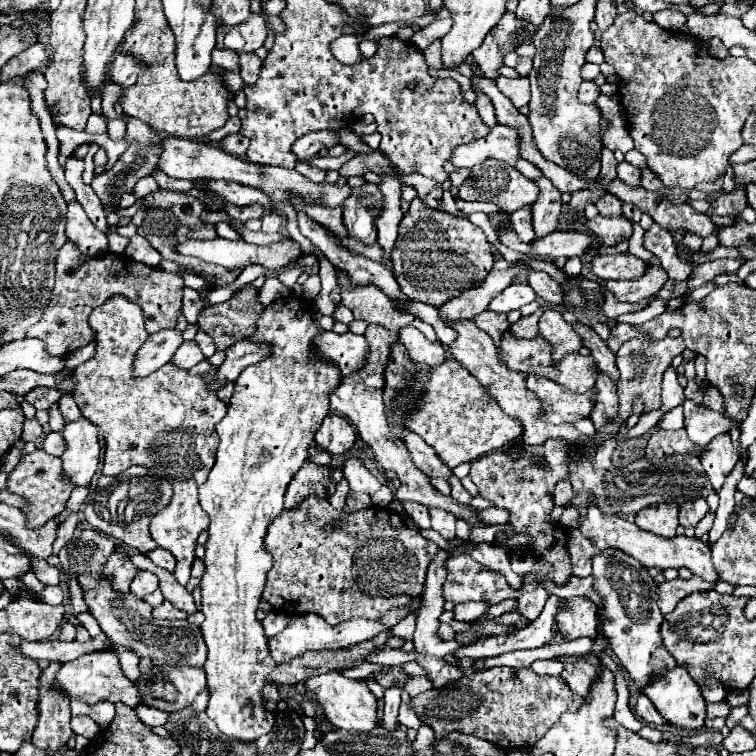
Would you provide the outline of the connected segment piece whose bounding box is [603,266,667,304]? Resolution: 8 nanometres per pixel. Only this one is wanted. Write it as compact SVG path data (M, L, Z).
M649 266L641 278L635 280L609 280L603 284L603 298L611 292L621 302L641 302L643 298L655 296L667 282L667 272L657 266Z

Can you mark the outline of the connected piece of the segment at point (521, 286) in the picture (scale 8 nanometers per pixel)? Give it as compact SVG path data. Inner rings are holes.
M513 282L511 286L507 286L499 296L495 296L489 302L487 310L493 312L511 312L511 310L519 310L521 306L533 302L537 296L533 294L533 288L525 282Z

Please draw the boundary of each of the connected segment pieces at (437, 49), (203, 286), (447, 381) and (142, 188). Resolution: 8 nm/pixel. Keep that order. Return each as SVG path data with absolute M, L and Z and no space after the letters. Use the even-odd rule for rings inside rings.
M435 38L425 50L423 50L423 56L429 64L431 70L441 70L441 40Z
M181 272L180 276L184 280L184 284L187 287L190 287L198 292L203 292L200 293L201 299L204 299L206 296L206 292L210 289L210 285L201 277L188 273L188 272Z
M447 358L443 364L429 370L419 402L413 406L409 416L405 416L403 424L411 432L419 434L443 464L451 468L463 462L473 462L487 452L519 440L523 434L521 420L505 414L497 400L489 396L485 386L481 386L455 358Z
M149 176L149 178L141 178L139 182L137 182L137 186L135 186L135 196L141 200L143 196L147 196L149 192L155 192L155 190L159 190L159 186L157 186L157 182L155 182L155 178L153 176Z

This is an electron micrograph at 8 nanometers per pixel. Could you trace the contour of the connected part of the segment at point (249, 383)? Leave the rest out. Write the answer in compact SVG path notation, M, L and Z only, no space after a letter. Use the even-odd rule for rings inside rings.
M287 296L287 298L279 298L275 300L273 304L269 304L257 324L255 324L255 332L251 336L247 336L251 342L255 344L269 344L271 346L271 356L265 358L263 362L257 362L257 364L251 364L247 366L239 378L235 380L235 390L233 390L233 396L231 396L231 402L227 406L227 416L217 424L217 434L219 434L219 448L217 448L217 460L215 460L215 466L211 468L209 472L209 478L205 484L199 486L199 502L201 502L201 508L207 512L211 524L209 524L209 540L205 544L205 556L203 556L203 562L205 562L205 574L201 576L201 612L205 614L205 620L201 624L201 634L203 634L203 640L205 640L205 646L207 646L207 660L203 664L203 670L205 670L205 676L207 676L207 686L209 686L209 706L207 706L207 714L209 718L217 724L217 728L229 736L229 738L237 738L241 742L255 742L259 736L263 734L269 734L273 724L275 724L275 714L265 714L265 710L261 710L261 686L265 686L265 676L269 672L275 670L275 660L271 658L269 654L269 648L267 648L267 638L263 636L263 626L261 622L255 618L255 612L257 612L257 606L261 602L261 590L265 586L265 578L267 578L267 572L269 572L269 566L273 564L273 558L269 558L269 554L265 554L265 548L263 548L263 538L265 538L265 530L269 526L269 522L273 522L273 518L277 518L277 514L281 514L283 510L283 496L285 496L285 490L291 482L291 478L295 476L295 472L303 466L303 462L307 460L307 450L309 450L309 444L313 442L313 434L317 432L317 426L321 426L323 418L329 414L329 392L335 390L339 384L341 384L341 372L337 370L337 366L333 362L329 362L327 358L323 358L321 354L315 352L313 348L313 340L317 336L317 332L321 334L323 330L319 328L319 324L315 324L315 316L313 316L313 302L303 298L303 296Z

